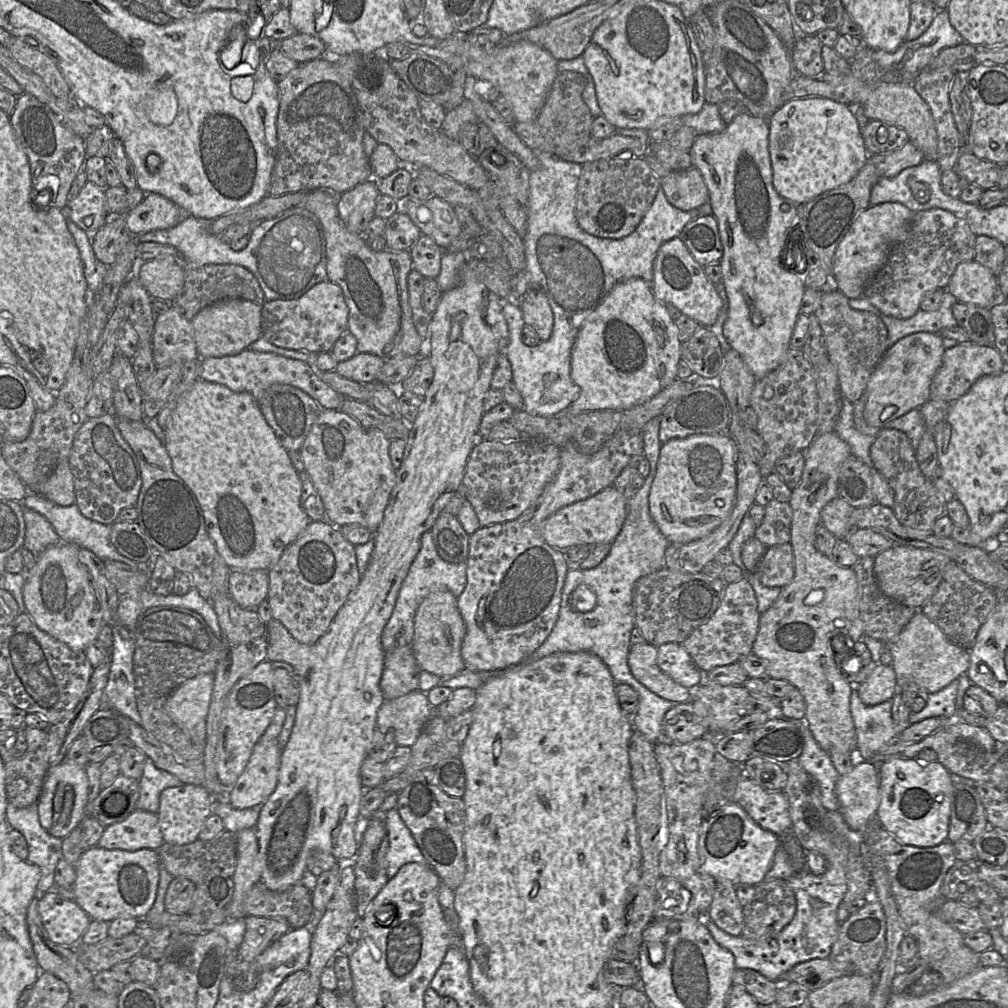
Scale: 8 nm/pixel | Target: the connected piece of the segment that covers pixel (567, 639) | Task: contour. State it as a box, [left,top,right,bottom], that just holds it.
[528,416,675,744]

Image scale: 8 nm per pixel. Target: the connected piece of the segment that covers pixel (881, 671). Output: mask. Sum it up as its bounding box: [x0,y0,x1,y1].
[856,662,898,706]

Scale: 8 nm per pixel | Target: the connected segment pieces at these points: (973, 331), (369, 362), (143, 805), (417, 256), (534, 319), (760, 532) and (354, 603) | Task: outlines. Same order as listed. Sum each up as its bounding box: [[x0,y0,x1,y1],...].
[[952,302,995,346],[335,353,384,384],[136,757,183,813],[410,235,443,279],[519,289,554,341],[754,499,793,548],[256,262,512,891]]

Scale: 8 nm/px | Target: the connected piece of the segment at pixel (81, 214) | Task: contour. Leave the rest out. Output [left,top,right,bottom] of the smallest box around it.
[65,181,110,238]

